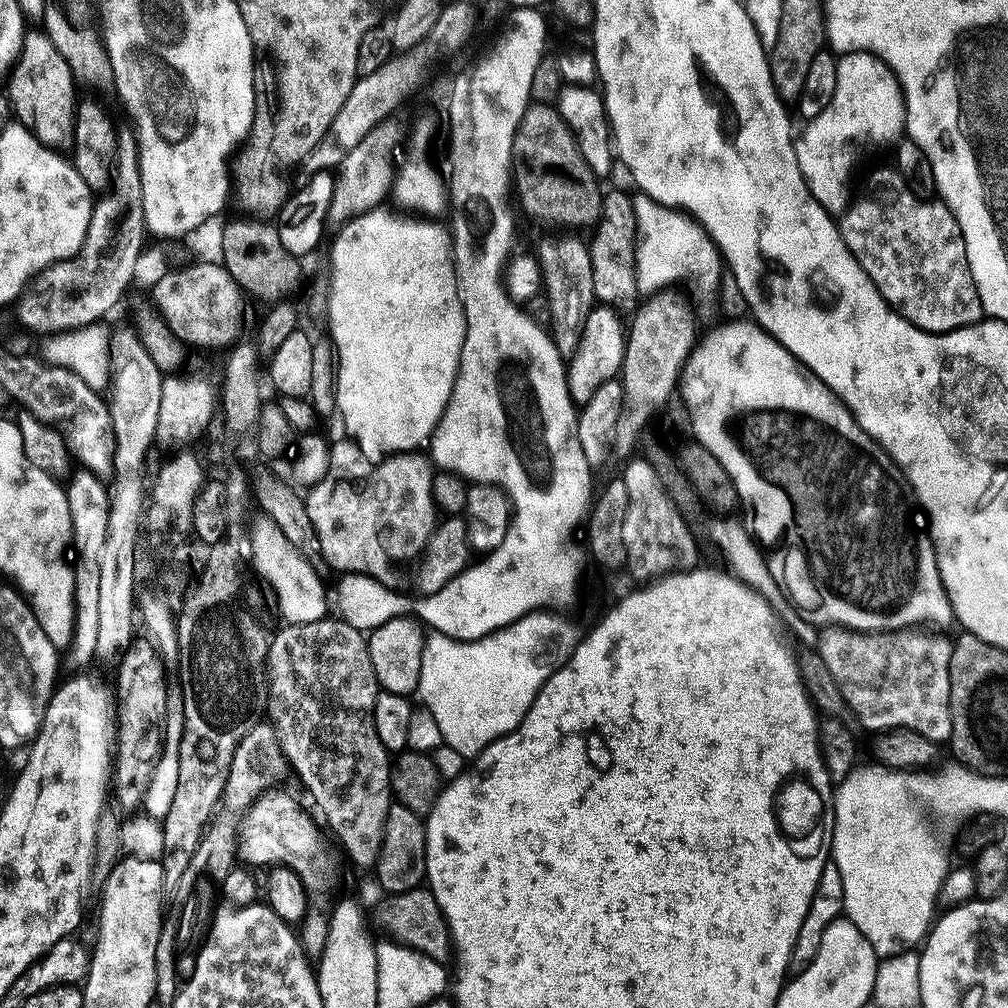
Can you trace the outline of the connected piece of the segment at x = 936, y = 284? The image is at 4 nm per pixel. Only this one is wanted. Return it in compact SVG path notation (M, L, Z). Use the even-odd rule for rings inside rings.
M895 167L876 168L865 178L856 197L847 201L842 212L844 217L839 217L838 227L850 254L868 275L884 301L914 326L939 334L980 323L984 307L970 274L968 247L962 238L959 222L943 200L919 200L904 180L907 179Z

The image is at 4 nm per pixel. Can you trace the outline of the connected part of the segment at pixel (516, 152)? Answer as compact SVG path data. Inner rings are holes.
M532 104L524 111L522 122L514 134L512 147L512 179L514 196L520 199L520 208L536 224L545 224L548 228L589 228L595 229L600 223L602 210L601 181L586 166L586 158L582 158L582 150L578 150L578 142L566 126L555 107L544 104Z

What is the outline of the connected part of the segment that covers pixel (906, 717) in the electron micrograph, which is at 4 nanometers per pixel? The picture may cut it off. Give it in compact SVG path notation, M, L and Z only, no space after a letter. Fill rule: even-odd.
M831 627L820 636L818 651L826 670L834 674L838 690L848 703L849 713L857 716L868 728L887 730L909 728L937 742L952 739L950 718L950 654L952 640L940 636L926 636L922 630L897 630L894 632L854 632Z

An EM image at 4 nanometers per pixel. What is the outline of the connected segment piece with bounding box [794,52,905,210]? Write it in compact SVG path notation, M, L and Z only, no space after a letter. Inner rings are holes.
M850 52L837 59L836 69L838 86L834 86L834 98L830 98L822 114L803 125L804 133L801 136L799 133L794 140L798 170L802 170L802 178L810 194L814 194L816 201L829 210L841 209L845 203L848 175L856 164L856 152L868 152L871 148L882 147L883 144L891 145L905 131L903 93L895 73L884 65L884 61L870 52Z

